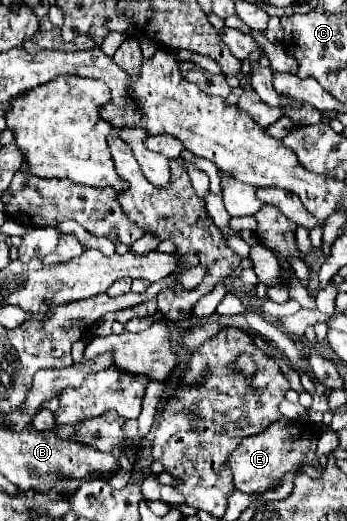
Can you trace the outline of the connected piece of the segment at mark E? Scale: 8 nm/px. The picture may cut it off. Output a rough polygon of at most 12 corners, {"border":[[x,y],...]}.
{"border":[[277,418],[227,458],[235,490],[317,466],[317,424]]}

